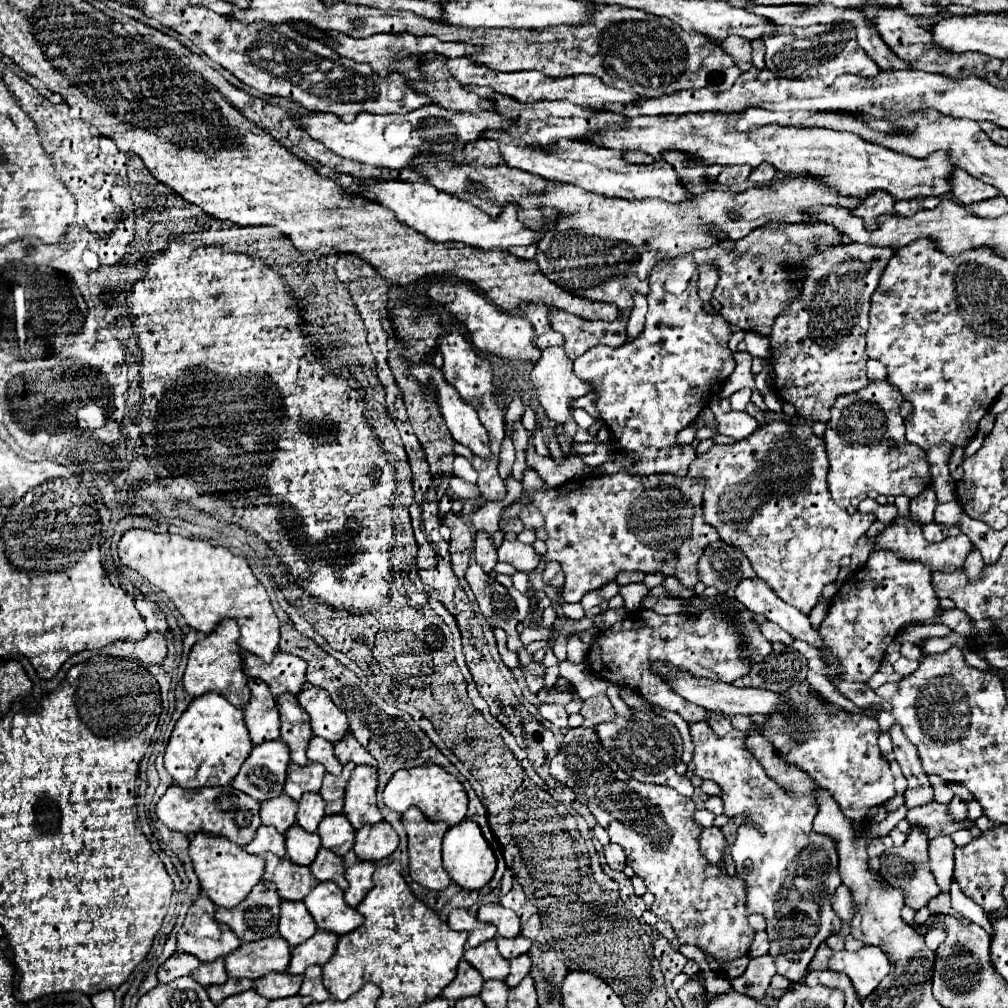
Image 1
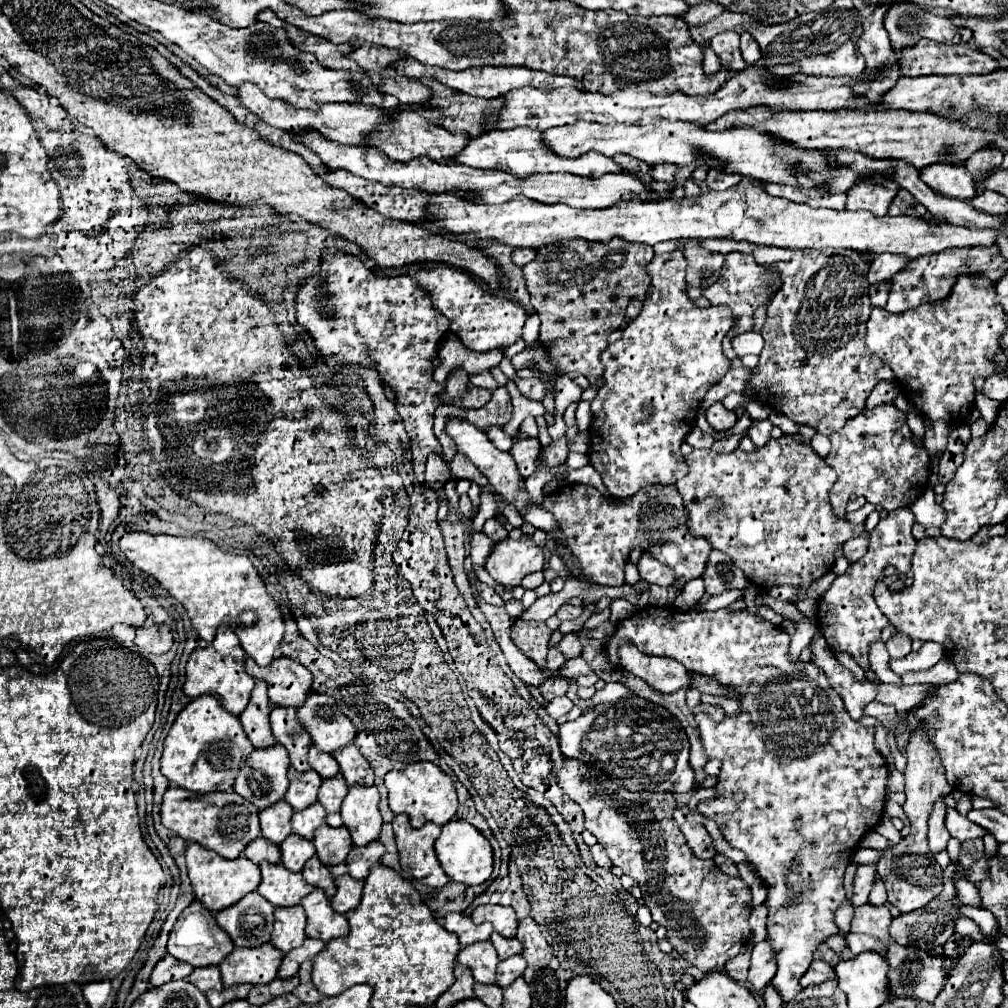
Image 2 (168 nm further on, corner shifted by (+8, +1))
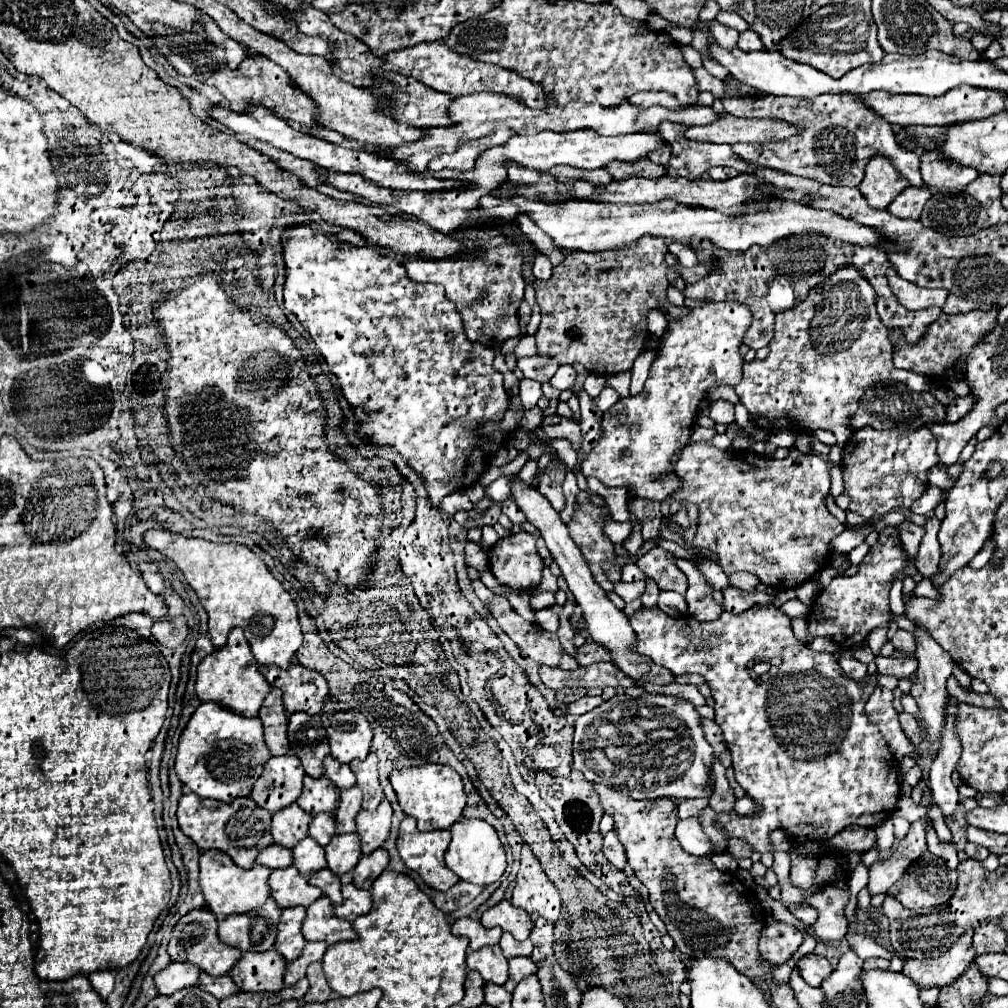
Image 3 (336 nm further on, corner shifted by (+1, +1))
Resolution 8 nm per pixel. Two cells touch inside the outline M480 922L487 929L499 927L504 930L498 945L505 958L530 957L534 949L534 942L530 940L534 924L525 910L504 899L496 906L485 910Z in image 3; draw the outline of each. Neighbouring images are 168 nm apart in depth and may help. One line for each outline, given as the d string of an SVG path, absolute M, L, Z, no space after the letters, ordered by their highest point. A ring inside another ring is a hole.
M501 900L499 904L485 910L480 917L481 925L485 928L499 927L512 934L517 941L530 939L532 927L531 916L522 908L517 908L511 901Z
M505 931L502 932L498 945L503 951L503 956L507 959L515 958L517 956L530 957L534 949L534 942L530 939L517 941L515 938L512 938L512 934Z

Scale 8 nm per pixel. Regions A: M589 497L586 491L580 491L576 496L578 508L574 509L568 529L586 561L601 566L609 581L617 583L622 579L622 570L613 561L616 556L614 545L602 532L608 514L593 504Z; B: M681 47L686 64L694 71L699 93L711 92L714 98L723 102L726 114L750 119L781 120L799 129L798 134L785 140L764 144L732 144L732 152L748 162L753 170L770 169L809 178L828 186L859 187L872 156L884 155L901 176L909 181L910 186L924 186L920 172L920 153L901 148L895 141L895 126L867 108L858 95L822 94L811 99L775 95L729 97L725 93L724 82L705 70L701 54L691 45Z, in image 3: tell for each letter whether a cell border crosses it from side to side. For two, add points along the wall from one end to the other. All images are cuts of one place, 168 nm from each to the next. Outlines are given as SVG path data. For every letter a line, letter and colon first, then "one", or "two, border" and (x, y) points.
A: one
B: one

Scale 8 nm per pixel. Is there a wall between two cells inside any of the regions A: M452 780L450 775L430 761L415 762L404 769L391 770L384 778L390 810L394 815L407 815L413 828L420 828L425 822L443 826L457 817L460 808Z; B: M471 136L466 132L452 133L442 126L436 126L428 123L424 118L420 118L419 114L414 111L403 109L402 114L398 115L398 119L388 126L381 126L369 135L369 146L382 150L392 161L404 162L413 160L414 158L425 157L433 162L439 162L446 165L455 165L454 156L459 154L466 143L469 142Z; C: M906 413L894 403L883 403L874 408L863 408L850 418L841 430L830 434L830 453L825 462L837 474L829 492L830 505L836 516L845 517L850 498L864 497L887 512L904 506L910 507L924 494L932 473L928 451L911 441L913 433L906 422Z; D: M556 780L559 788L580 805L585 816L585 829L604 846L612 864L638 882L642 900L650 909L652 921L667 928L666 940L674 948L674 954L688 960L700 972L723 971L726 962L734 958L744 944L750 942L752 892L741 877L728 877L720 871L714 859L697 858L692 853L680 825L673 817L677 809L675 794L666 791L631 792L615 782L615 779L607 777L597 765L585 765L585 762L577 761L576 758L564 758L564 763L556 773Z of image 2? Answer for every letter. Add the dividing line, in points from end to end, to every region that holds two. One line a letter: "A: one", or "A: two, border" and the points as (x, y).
A: one
B: one
C: one
D: one

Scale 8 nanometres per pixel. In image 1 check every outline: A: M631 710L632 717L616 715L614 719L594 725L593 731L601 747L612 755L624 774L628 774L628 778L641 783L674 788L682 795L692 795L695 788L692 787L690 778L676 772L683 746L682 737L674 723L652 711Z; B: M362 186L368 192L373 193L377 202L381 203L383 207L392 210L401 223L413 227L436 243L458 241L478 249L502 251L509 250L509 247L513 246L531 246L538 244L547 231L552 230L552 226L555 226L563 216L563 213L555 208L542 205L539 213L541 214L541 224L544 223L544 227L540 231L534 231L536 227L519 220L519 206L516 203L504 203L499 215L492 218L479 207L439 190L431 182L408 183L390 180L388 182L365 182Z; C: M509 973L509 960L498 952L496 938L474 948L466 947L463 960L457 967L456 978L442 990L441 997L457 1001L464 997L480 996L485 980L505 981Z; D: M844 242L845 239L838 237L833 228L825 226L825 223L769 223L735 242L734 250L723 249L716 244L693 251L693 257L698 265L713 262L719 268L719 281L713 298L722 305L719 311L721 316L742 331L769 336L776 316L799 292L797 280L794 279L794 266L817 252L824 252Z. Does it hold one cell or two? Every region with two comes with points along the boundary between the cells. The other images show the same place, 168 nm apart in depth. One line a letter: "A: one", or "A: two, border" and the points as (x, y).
A: one
B: one
C: two, border (463, 960), (466, 960), (484, 980)
D: one

